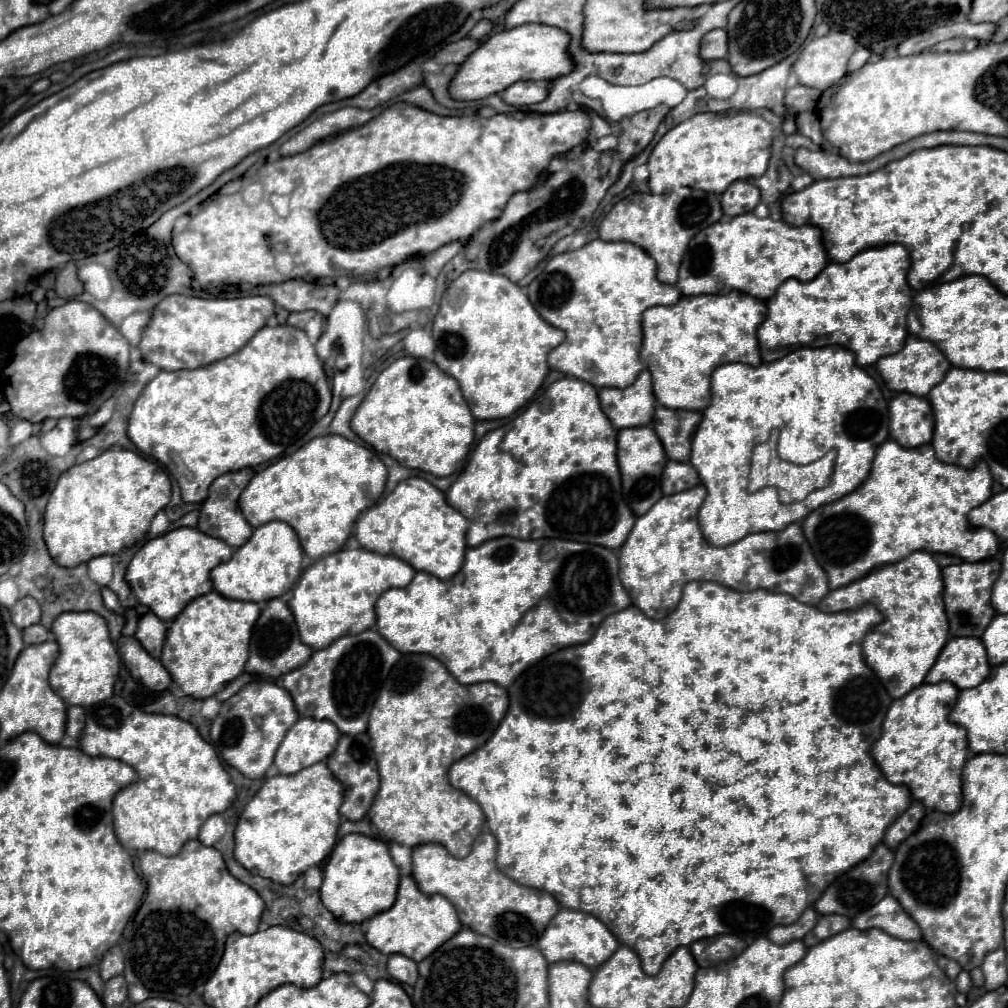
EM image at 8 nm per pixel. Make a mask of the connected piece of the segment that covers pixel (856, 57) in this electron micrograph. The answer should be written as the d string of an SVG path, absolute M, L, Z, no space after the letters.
M859 48L859 50L851 56L851 60L849 60L849 72L851 72L851 70L859 70L859 66L863 66L863 64L869 60L869 56L871 56L869 50Z

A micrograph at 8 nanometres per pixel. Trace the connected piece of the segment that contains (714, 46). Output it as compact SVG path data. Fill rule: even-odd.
M723 28L711 30L703 36L701 40L701 52L699 56L703 60L719 60L719 58L727 58L727 32Z

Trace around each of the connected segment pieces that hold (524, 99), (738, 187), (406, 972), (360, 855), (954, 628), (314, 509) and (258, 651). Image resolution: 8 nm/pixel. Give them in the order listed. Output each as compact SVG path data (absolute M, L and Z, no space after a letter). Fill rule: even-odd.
M519 81L505 88L499 96L503 102L521 108L521 106L543 102L543 98L547 98L547 86L537 81Z
M747 180L733 182L723 194L721 194L721 206L727 216L739 216L745 212L753 212L759 204L759 188Z
M391 954L389 956L389 962L387 962L387 970L389 974L397 980L397 982L403 982L403 984L415 984L419 974L417 974L417 964L403 956L403 954Z
M365 834L343 836L325 860L323 872L325 878L321 886L321 900L339 922L359 924L383 910L389 910L397 898L399 868L383 840L369 838Z
M981 560L981 562L961 562L955 566L943 568L943 598L945 610L951 626L951 636L975 636L981 638L983 630L995 616L991 606L991 588L1001 572L1001 564L997 560Z
M327 434L255 474L239 498L239 508L253 528L271 520L287 522L299 534L305 554L321 558L343 548L357 516L381 498L385 482L387 468L371 448Z
M281 598L269 600L255 624L253 638L251 638L251 656L247 660L245 672L257 672L265 680L275 680L281 674L287 674L287 672L303 666L311 658L311 654L313 654L313 650L307 644L303 644L299 638L297 624L295 624L295 618L293 618L289 606Z

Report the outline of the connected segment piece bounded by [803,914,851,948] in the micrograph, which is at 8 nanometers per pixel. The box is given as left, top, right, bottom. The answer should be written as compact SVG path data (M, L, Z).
M839 914L819 916L817 926L815 926L815 928L813 928L805 938L803 938L803 942L805 942L805 946L807 946L807 948L811 948L811 946L815 946L815 944L823 942L825 938L835 936L835 934L839 934L839 932L847 930L849 926L851 926L851 922L849 922L849 918L845 918L845 916L839 916Z

